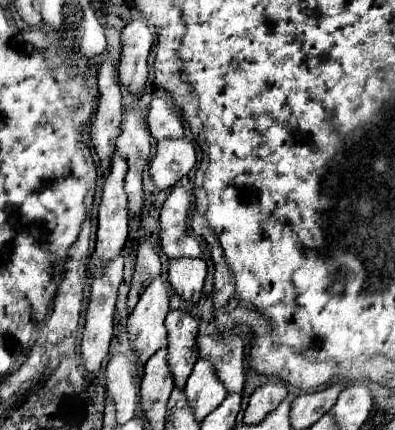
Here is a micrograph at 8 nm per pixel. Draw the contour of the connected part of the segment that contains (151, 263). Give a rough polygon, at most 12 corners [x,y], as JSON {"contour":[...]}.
{"contour":[[151,241],[137,249],[135,273],[129,289],[129,311],[143,287],[161,271],[157,249]]}

